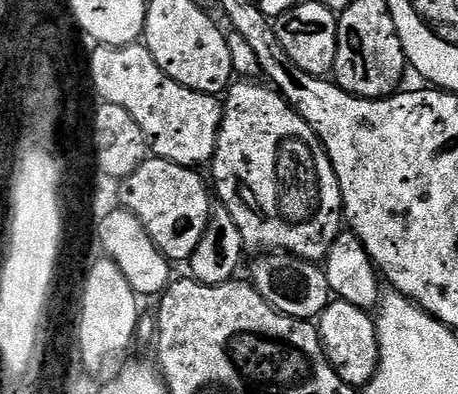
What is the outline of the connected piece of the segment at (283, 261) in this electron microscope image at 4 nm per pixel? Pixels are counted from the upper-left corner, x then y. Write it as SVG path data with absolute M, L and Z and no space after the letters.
M268 251L257 257L260 258L252 267L250 279L258 293L274 309L302 320L315 320L321 316L330 304L332 294L325 270L319 264L277 251Z

